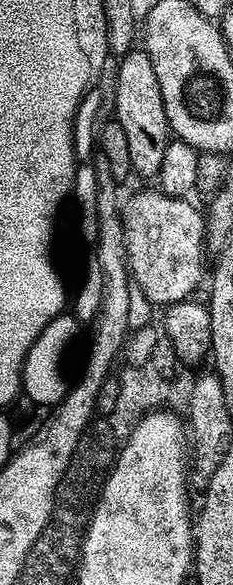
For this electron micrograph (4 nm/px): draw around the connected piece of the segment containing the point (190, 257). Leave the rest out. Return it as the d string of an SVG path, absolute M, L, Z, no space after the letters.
M161 190L142 191L124 211L124 230L126 232L126 265L133 282L154 303L169 305L189 300L202 279L202 259L206 245L206 221L201 210L197 211L189 198L174 199L163 195Z

